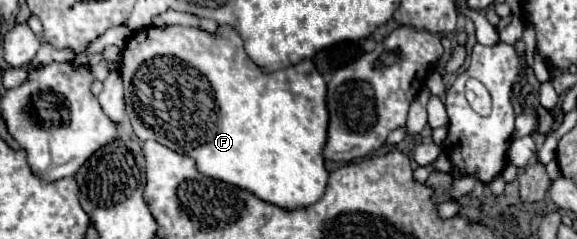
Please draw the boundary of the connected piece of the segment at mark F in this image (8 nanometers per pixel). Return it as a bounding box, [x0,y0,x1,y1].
[119,26,329,210]

